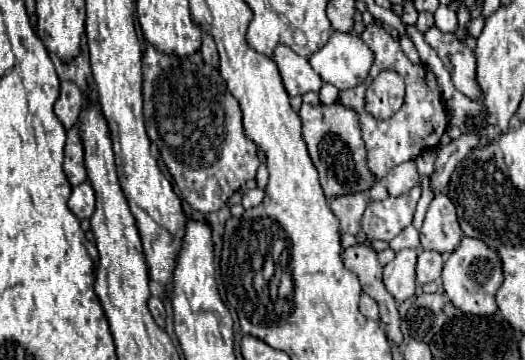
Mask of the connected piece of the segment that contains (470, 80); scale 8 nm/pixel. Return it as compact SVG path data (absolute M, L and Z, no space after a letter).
M428 30L424 40L436 50L458 92L470 100L480 100L480 88L476 84L476 58L470 48L466 48L456 34L444 34L440 30Z

